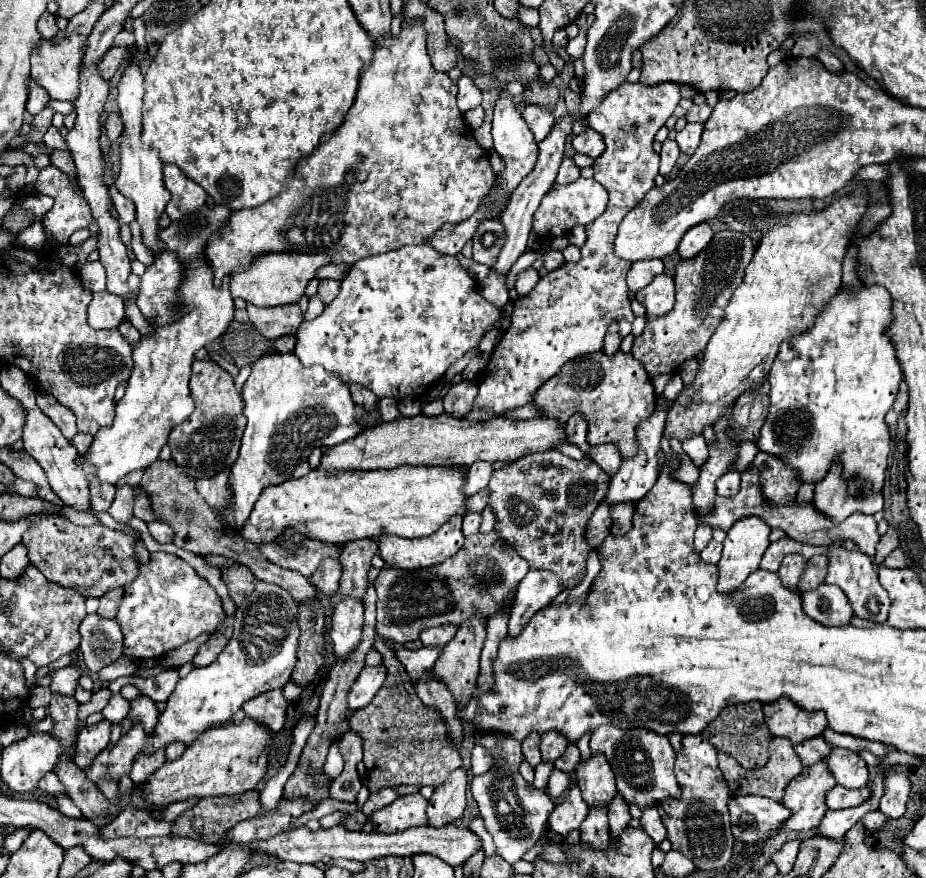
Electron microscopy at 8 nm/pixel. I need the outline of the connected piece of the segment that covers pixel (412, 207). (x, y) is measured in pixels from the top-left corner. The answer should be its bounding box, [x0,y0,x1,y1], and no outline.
[205,22,495,288]

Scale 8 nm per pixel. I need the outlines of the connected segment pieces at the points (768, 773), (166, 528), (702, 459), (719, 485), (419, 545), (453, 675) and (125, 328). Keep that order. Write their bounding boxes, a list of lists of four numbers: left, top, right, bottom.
[[719,738,803,802],[149,520,173,544],[683,436,709,468],[715,472,739,496],[379,516,463,570],[433,616,485,708],[119,318,141,346]]

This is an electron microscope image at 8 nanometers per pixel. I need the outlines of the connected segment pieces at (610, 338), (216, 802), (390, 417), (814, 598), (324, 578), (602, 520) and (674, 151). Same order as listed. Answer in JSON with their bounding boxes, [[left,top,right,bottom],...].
[[603,324,621,354],[171,790,259,842],[378,398,401,422],[803,584,853,626],[311,558,341,598],[587,500,611,548],[661,138,681,176]]

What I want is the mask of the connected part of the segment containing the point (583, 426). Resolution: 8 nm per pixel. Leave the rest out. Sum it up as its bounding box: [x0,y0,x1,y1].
[565,416,591,452]

